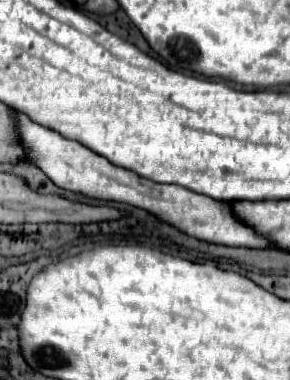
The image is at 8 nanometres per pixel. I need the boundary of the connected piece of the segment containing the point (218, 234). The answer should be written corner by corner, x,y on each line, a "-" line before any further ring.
16,111
16,121
18,129
22,135
22,141
28,147
28,155
32,163
42,169
58,187
82,193
90,199
98,201
116,201
116,203
126,203
138,209
144,209
152,213
154,217
166,221
168,225
176,227
178,231
208,241
208,243
218,243
218,245
228,245
228,247
254,247
254,249
270,249
270,243
256,235
248,225
240,223
228,203
220,203
216,199
208,199
206,195
188,191
184,187
176,185
160,185
150,179
144,179
124,167
112,165
108,159
102,155
86,149
78,141
64,139
56,131
50,131
34,121
30,121
24,113

